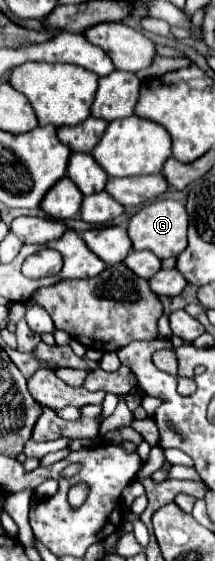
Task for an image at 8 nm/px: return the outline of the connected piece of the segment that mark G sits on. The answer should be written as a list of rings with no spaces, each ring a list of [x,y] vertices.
[[[173,199],[149,203],[129,219],[127,233],[135,251],[147,249],[155,253],[159,259],[177,257],[187,247],[187,211],[179,201]]]

